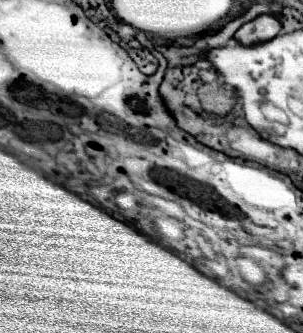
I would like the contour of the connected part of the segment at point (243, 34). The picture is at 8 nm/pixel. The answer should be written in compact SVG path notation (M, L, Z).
M257 16L255 20L247 22L237 34L235 38L241 42L241 44L257 44L257 42L267 42L271 38L275 38L277 34L281 32L281 24L277 18L273 16Z

